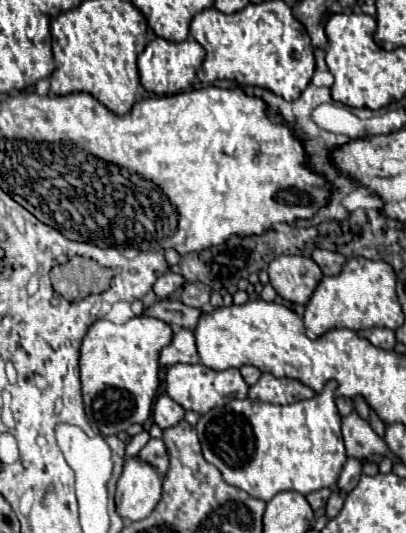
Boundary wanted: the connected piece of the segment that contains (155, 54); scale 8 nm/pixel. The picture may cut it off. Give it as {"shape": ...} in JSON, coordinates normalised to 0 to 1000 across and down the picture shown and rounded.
{"shape":[[[384,71],[365,79],[355,98],[340,105],[340,139],[345,158],[389,180],[419,180],[458,169],[478,146],[488,128],[502,116],[502,90],[488,86],[483,75],[453,75],[453,79],[414,79],[404,71]]]}

